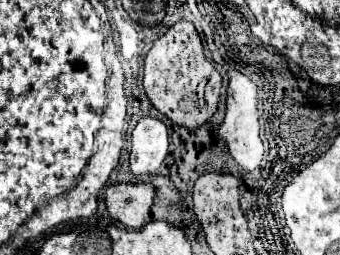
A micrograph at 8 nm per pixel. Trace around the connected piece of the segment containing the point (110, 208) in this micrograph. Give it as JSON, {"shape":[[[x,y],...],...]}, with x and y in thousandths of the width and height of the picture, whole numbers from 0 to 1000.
{"shape":[[[438,714],[338,722],[309,745],[309,808],[326,863],[374,894],[415,894],[432,871],[450,776],[456,737]]]}

